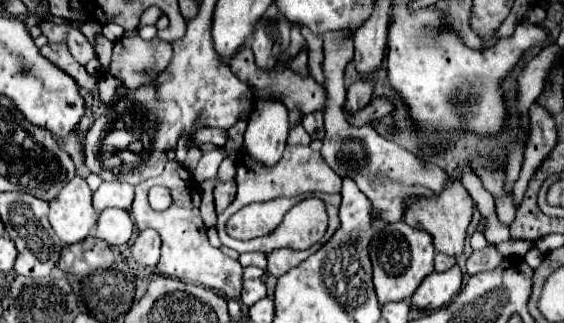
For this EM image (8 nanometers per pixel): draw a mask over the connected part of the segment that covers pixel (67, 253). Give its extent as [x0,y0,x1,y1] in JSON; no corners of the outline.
[59,235,113,275]

